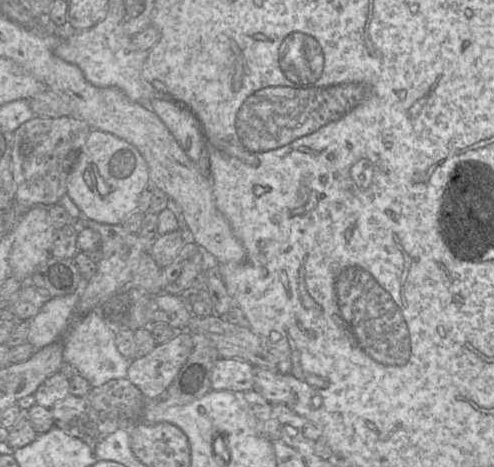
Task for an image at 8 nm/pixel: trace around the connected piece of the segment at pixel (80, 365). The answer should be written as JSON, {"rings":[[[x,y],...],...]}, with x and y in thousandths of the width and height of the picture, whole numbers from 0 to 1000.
{"rings":[[[164,617],[144,630],[103,636],[75,675],[63,683],[55,732],[77,749],[117,726],[128,728],[128,773],[148,782],[158,801],[176,812],[186,829],[209,824],[227,812],[255,809],[263,771],[233,739],[235,704],[192,664],[154,679]]]}

